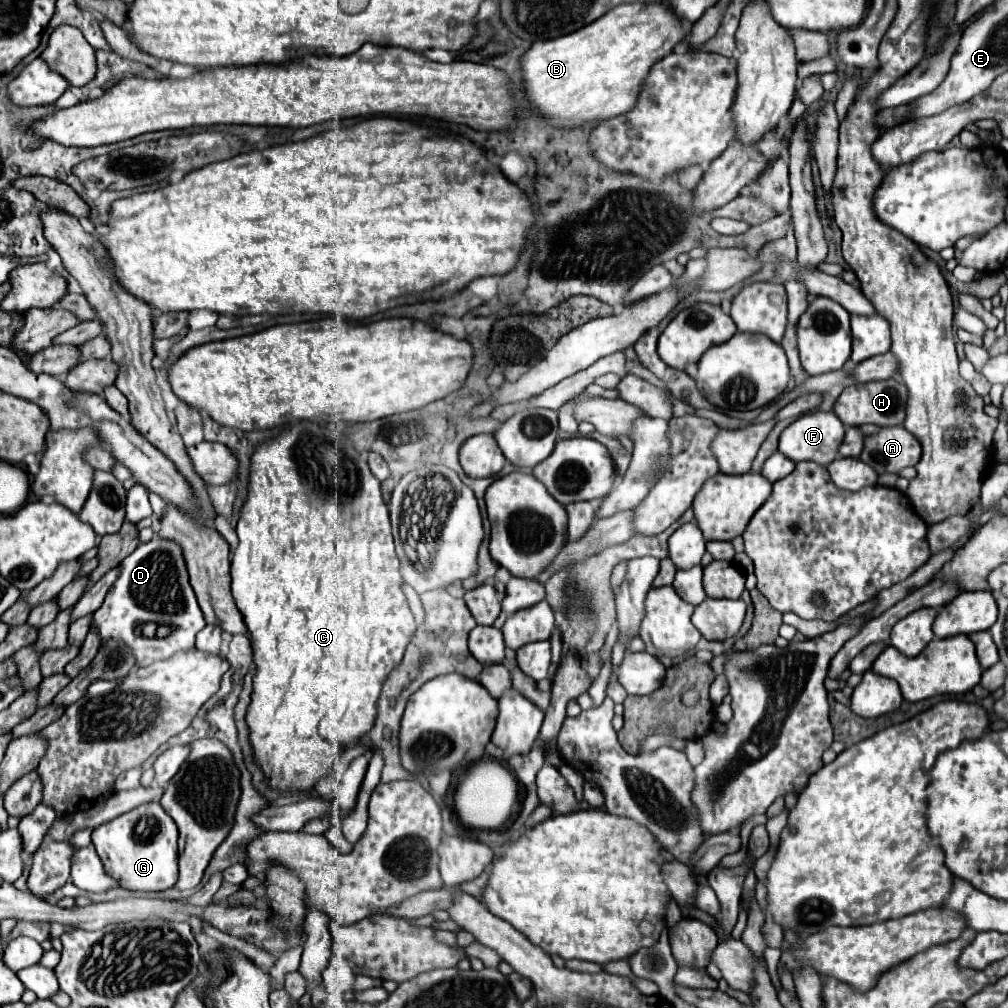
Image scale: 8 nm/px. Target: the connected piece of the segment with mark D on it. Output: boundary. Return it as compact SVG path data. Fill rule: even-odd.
M154 537L152 541L138 545L136 551L132 551L120 563L120 575L108 591L102 607L92 615L90 623L90 627L98 631L102 643L110 639L122 641L136 657L136 667L146 667L156 661L168 659L174 653L194 649L196 633L204 629L204 625L206 621L202 609L198 607L196 595L188 583L188 571L180 547L174 541L160 537ZM148 621L154 621L158 625L168 625L172 621L174 625L170 627L174 631L164 639L148 639L142 635L142 625Z

